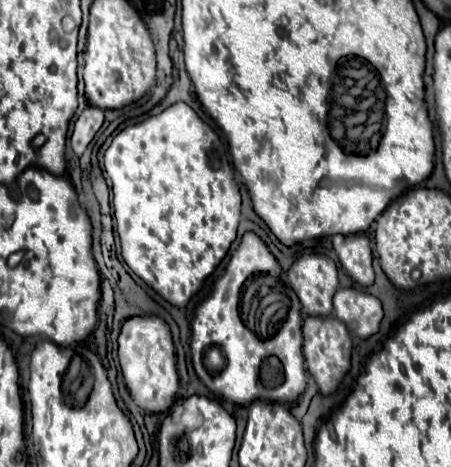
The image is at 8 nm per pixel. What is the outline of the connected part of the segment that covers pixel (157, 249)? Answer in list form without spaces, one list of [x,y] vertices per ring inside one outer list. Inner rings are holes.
[[[178,101],[162,113],[122,129],[106,149],[104,167],[112,181],[114,221],[124,261],[166,301],[184,307],[236,239],[240,191],[234,183],[226,141],[188,103]]]

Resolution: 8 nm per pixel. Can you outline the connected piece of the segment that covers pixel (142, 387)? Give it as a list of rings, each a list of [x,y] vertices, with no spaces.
[[[138,315],[124,321],[118,337],[118,359],[126,387],[142,411],[166,411],[178,389],[174,343],[168,323],[158,315]]]

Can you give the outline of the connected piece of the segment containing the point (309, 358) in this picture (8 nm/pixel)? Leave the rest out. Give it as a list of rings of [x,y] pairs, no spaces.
[[[306,317],[304,319],[304,357],[306,369],[318,383],[322,395],[330,395],[336,391],[338,383],[342,381],[344,373],[350,369],[350,355],[352,355],[352,339],[348,329],[336,321],[336,317]]]

